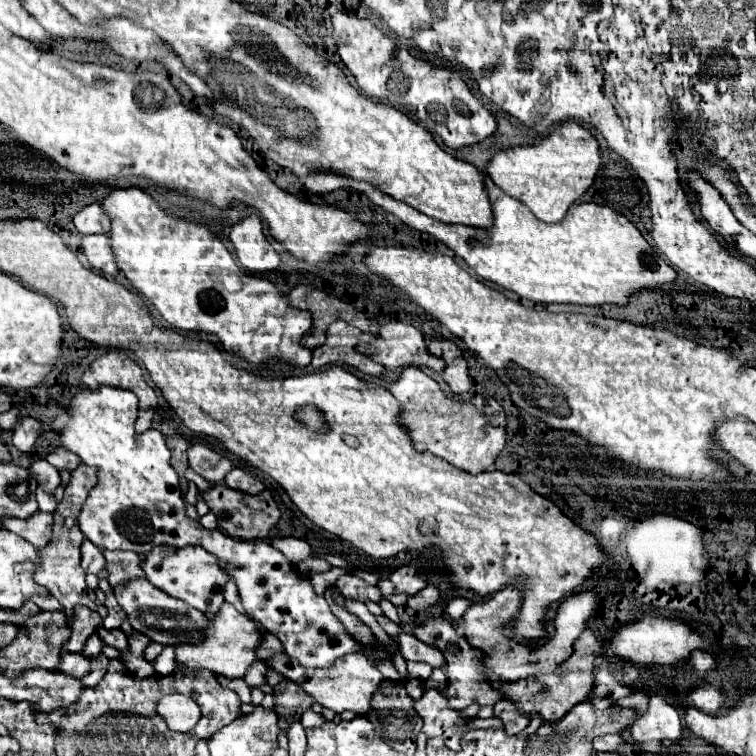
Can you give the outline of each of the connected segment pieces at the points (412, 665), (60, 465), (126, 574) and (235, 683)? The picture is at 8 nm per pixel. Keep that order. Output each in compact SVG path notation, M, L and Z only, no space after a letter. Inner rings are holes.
M408 662L408 672L412 678L424 678L428 680L432 674L432 666L428 664L418 664L418 662Z
M56 448L52 454L48 454L46 456L46 460L58 470L58 472L62 472L62 470L68 470L68 472L72 472L74 470L74 464L80 464L80 458L76 456L76 454L68 454L68 452L64 452L62 448Z
M102 550L106 558L106 570L110 572L108 582L110 586L118 586L124 580L140 576L140 562L142 556L136 556L134 552L122 552L122 550Z
M218 676L218 682L226 688L230 688L232 692L238 694L238 698L248 704L250 702L250 686L244 682L244 680L230 680L230 678L224 678L224 676Z

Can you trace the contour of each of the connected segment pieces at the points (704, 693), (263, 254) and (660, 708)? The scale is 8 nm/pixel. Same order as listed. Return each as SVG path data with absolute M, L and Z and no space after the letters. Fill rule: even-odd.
M712 686L698 688L698 690L690 692L688 698L694 708L700 708L702 712L708 712L708 714L718 714L722 710L722 702L724 702L724 696L720 694L720 690L712 688Z
M248 216L240 224L232 226L230 240L234 244L236 256L246 268L246 272L254 276L270 274L278 268L278 252L272 248L272 244L266 240L262 232L262 222L258 216Z
M652 696L648 710L640 714L630 726L634 742L652 742L652 740L678 740L682 736L680 712L678 706L672 706L662 696Z

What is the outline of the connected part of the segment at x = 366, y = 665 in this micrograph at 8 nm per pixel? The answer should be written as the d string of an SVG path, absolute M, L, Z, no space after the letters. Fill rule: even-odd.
M278 654L266 660L266 666L272 668L274 672L278 672L282 678L300 684L300 688L310 694L318 704L322 704L324 708L340 714L344 710L352 710L356 714L364 714L370 708L370 698L374 694L374 690L378 688L378 684L382 682L382 674L378 672L378 668L360 654L348 654L342 656L340 660L336 660L334 666L330 666L328 670L324 668L310 668L310 666L300 666L296 660L292 660L286 654Z

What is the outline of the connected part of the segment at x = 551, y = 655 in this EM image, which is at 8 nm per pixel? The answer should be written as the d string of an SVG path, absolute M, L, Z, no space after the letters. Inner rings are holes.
M506 586L504 590L496 592L490 600L472 604L462 616L464 636L474 648L484 652L484 658L482 658L484 666L492 674L496 674L498 678L508 680L508 682L520 682L530 676L538 678L538 672L542 672L542 676L552 674L554 668L558 668L558 664L562 664L572 654L574 640L578 638L578 634L584 632L588 618L594 614L596 592L592 590L586 594L576 594L576 596L570 596L566 602L562 602L558 616L554 620L554 636L548 638L548 642L544 646L520 646L504 636L504 630L506 630L504 626L508 626L516 618L516 612L520 610L520 606L522 606L520 590L516 586ZM512 644L514 644L514 648L510 648Z

